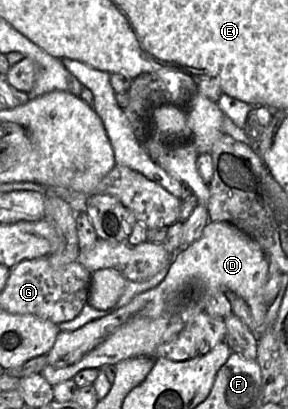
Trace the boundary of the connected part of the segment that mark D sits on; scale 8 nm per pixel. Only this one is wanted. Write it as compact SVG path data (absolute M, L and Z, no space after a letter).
M209 221L202 236L174 256L168 274L159 285L138 294L115 312L88 322L74 331L60 330L52 349L46 354L47 363L40 374L55 386L65 380L73 379L85 368L99 369L106 364L116 365L131 357L151 357L160 344L175 338L192 318L204 312L211 298L220 292L232 291L242 297L249 306L255 323L261 326L268 311L263 298L268 276L269 260L257 241L228 222Z

